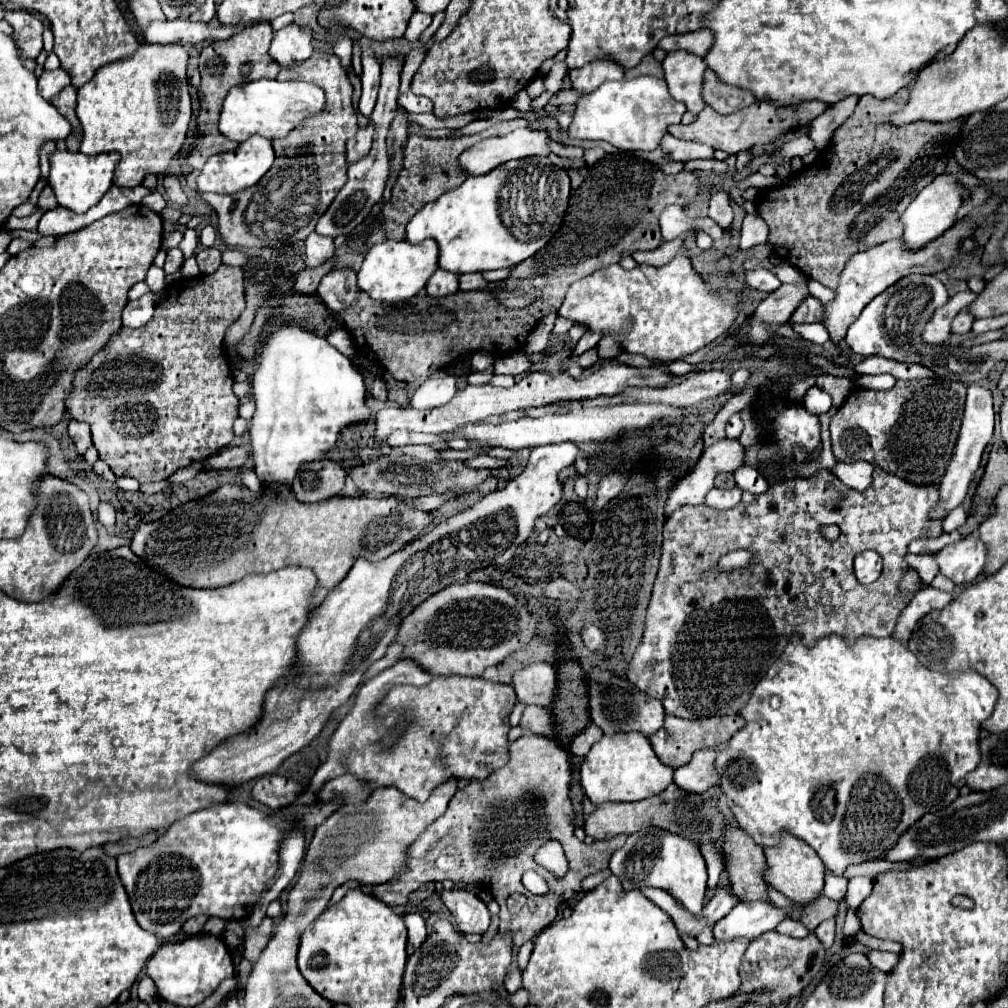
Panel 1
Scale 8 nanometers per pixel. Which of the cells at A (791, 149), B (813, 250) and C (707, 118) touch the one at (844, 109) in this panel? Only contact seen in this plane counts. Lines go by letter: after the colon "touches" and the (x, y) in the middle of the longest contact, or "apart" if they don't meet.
A: touches (811, 140)
B: touches (840, 124)
C: touches (819, 115)

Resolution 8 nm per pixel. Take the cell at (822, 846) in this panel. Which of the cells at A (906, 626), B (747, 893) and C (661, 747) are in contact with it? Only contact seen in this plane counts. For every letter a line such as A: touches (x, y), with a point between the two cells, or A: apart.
A: touches (898, 640)
B: touches (757, 844)
C: touches (740, 728)

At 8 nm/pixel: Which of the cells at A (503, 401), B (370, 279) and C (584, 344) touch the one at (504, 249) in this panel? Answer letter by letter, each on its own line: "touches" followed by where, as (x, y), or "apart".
A: apart
B: touches (424, 240)
C: apart

